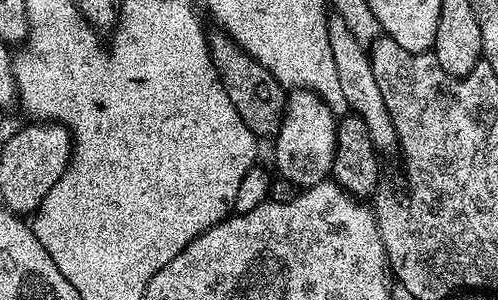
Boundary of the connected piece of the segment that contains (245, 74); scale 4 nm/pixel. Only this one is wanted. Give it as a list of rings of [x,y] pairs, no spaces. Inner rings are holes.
[[[217,32],[208,37],[209,53],[213,59],[215,70],[223,82],[223,90],[227,90],[227,98],[231,98],[231,106],[235,106],[235,114],[243,118],[243,126],[251,130],[258,138],[276,137],[285,117],[285,101],[287,88],[273,77],[269,68],[264,68],[249,52],[244,52],[235,41],[223,33]]]

